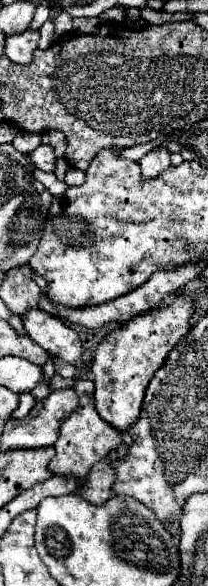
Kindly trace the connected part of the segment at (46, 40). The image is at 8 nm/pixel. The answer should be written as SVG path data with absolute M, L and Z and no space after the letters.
M46 21L42 27L40 27L40 49L46 49L54 43L54 23L52 21Z

